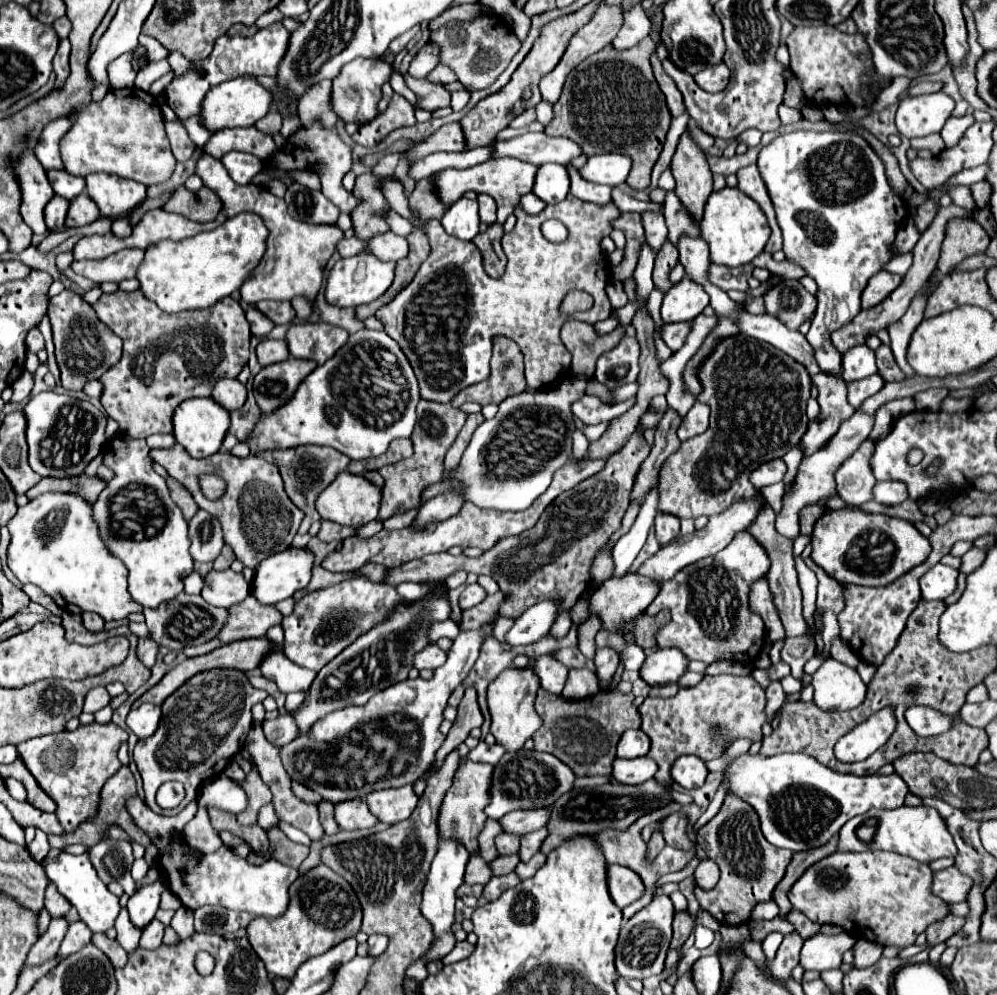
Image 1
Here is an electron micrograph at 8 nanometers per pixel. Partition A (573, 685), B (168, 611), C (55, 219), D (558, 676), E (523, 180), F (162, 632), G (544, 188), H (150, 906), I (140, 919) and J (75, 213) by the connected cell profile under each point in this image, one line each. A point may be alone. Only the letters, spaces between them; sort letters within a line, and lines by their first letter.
A
B F
C
D
E
G
H I
J

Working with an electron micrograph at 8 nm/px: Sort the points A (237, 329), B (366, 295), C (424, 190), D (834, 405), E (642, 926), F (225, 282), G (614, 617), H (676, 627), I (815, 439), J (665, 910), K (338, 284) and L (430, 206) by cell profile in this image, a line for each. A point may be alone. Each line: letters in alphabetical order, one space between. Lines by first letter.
A
B K
C L
D I
E J
F
G
H

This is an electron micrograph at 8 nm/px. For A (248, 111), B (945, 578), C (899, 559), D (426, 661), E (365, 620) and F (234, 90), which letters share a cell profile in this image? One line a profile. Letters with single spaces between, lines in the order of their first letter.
A F
B
C
D
E

